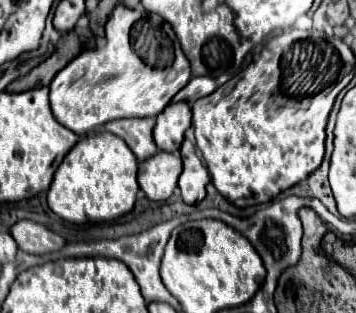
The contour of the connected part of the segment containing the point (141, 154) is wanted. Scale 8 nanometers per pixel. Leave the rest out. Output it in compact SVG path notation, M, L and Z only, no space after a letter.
M153 117L117 119L117 121L111 121L105 125L107 131L119 135L129 145L129 149L135 153L139 163L149 159L157 151L157 145L153 141L153 127L155 127Z

